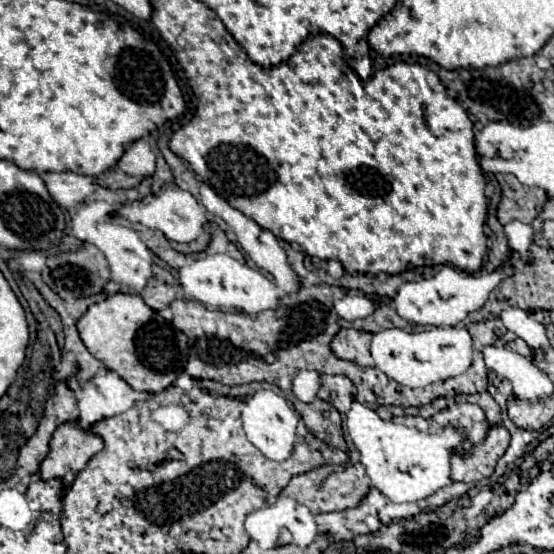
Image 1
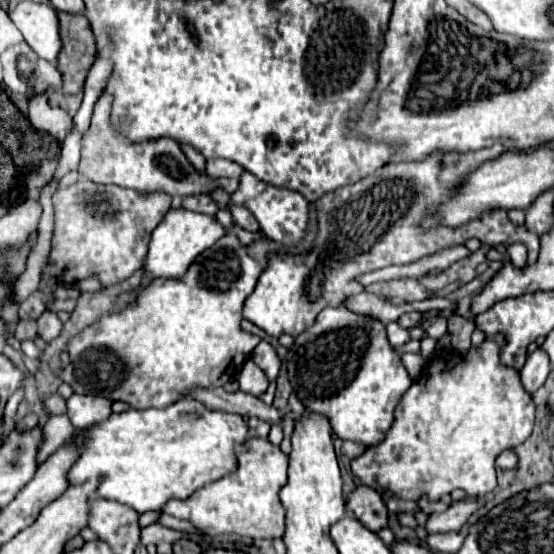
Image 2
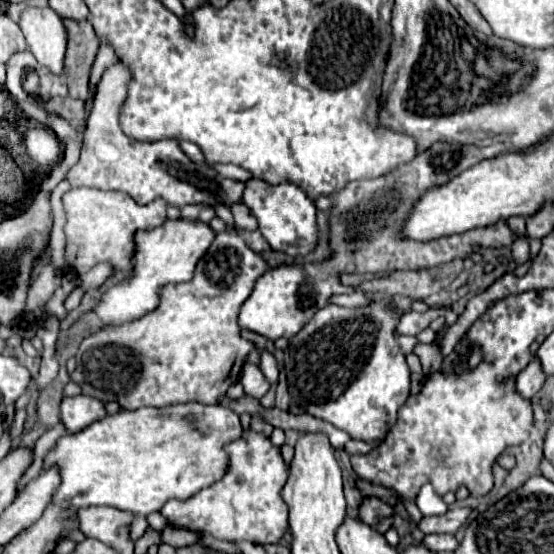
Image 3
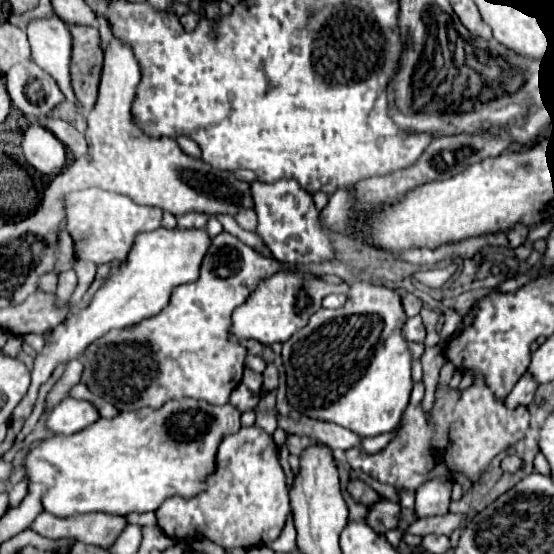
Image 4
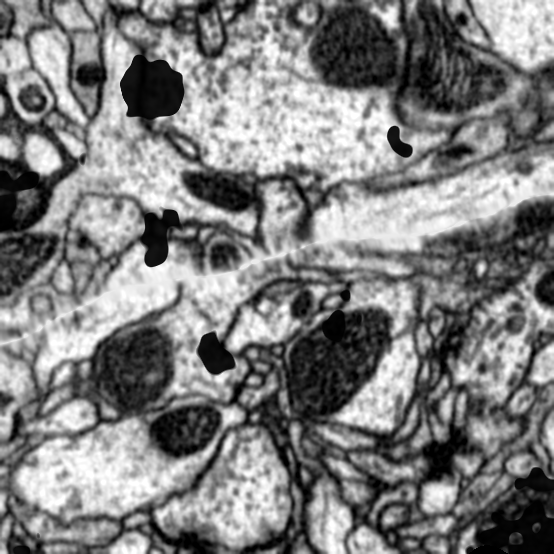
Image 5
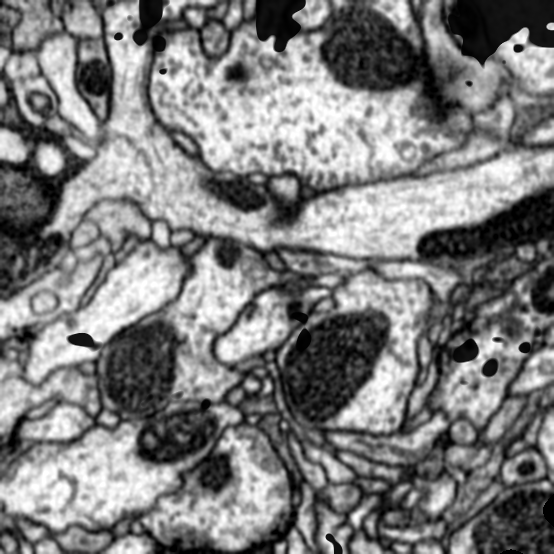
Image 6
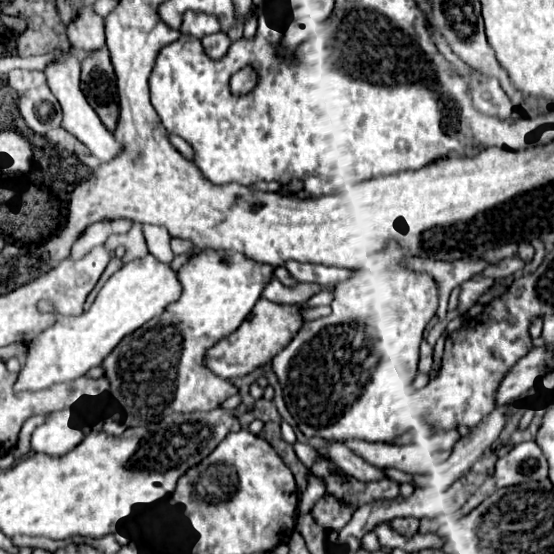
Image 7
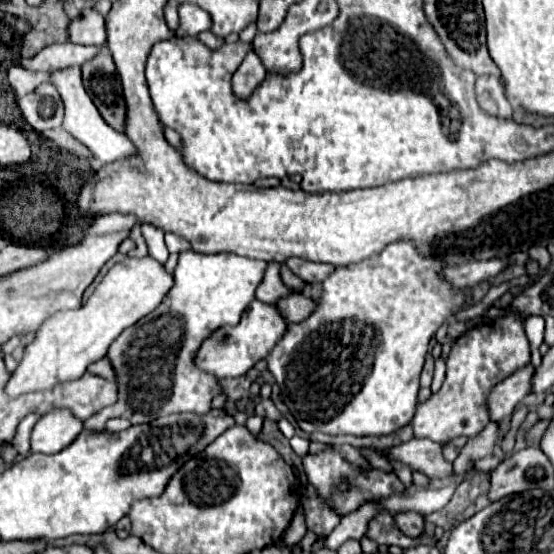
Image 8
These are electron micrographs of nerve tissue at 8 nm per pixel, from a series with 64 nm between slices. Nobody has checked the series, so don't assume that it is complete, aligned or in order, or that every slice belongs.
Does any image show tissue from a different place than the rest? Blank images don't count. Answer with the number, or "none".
1

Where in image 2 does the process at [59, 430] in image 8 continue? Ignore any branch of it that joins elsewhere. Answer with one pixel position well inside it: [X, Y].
[84, 411]

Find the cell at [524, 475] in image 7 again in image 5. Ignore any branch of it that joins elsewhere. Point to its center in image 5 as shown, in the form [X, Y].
[523, 466]

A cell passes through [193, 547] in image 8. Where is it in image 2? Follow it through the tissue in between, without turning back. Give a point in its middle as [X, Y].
[248, 502]

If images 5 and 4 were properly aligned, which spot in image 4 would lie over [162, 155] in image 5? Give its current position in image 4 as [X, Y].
[166, 154]

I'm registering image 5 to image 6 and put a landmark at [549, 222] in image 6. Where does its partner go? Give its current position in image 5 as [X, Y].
[553, 221]

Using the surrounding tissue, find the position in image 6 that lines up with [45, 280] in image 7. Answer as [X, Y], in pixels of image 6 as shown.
[43, 275]

